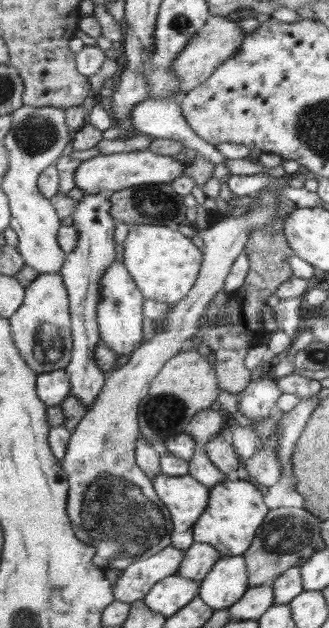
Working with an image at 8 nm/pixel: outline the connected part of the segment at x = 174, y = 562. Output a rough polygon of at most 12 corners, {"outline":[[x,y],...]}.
{"outline":[[169,546],[116,574],[118,601],[143,600],[178,573],[184,551]]}

